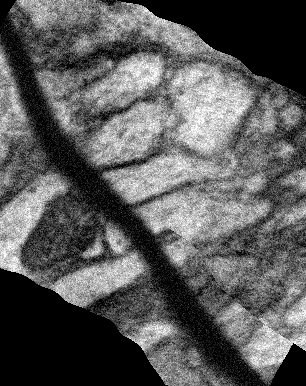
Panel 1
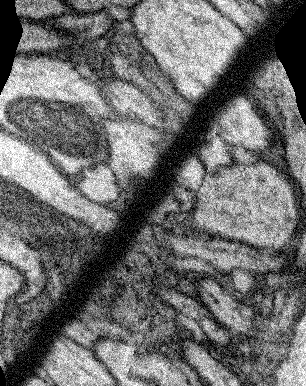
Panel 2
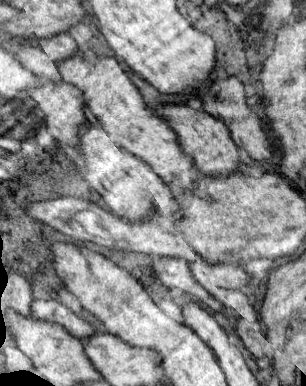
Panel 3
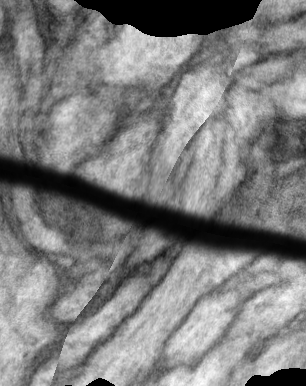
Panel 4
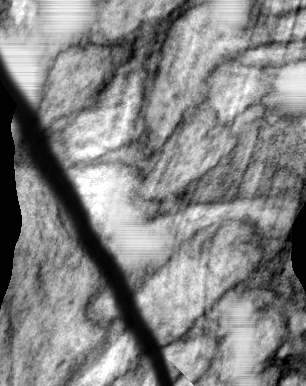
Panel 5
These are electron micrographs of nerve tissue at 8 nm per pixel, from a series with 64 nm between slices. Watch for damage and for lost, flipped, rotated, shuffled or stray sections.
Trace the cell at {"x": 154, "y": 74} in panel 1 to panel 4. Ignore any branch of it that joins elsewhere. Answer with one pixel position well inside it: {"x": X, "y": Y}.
{"x": 81, "y": 125}

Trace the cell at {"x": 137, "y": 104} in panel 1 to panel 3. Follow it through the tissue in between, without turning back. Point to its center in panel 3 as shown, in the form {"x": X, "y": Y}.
{"x": 210, "y": 143}

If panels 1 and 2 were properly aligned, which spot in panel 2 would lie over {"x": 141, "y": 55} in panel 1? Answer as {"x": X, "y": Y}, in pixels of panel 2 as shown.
{"x": 261, "y": 114}

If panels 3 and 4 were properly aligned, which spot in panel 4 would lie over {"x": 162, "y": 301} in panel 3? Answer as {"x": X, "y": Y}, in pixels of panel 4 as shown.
{"x": 159, "y": 275}

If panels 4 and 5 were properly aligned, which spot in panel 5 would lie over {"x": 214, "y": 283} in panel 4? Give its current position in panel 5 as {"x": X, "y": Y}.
{"x": 177, "y": 333}

